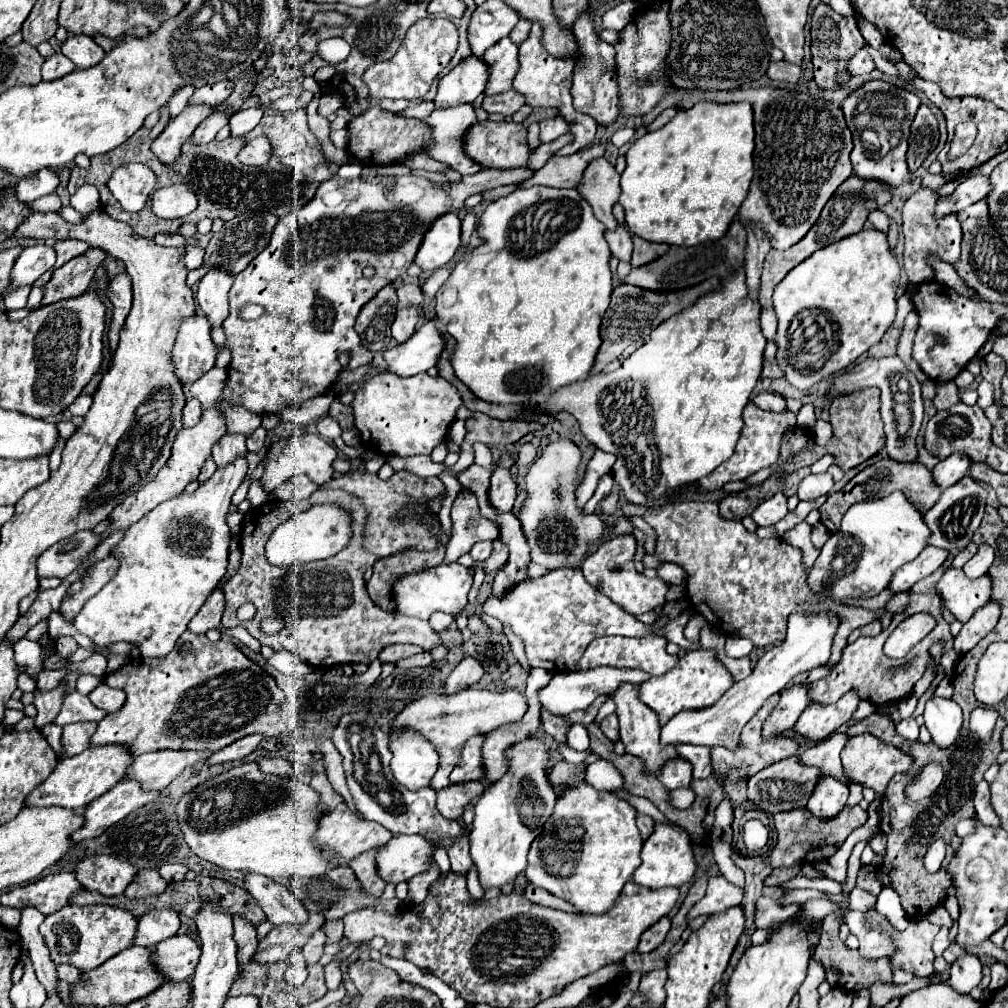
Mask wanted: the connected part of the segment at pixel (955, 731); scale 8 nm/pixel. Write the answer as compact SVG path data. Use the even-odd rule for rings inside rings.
M945 698L927 700L923 718L927 730L933 736L933 742L939 748L949 748L957 740L963 724L963 712L959 704L955 704L953 700Z

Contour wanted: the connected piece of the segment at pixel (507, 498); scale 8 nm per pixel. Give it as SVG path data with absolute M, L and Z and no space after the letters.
M497 466L491 476L491 488L489 488L489 500L495 510L507 512L513 508L517 494L517 484L511 476L511 470Z

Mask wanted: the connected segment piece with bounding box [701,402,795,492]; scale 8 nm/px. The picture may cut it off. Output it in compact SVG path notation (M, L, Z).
M749 402L745 408L743 408L743 430L741 430L741 438L737 442L737 448L735 448L735 454L721 466L717 466L709 476L701 478L701 486L705 492L711 492L711 490L719 490L725 482L731 482L731 480L745 480L747 476L755 474L757 470L761 468L767 468L771 466L775 460L777 460L777 454L779 454L779 442L781 442L781 436L785 432L785 428L793 426L795 424L795 414L787 408L785 412L769 412L769 410L761 410L757 408L753 402Z

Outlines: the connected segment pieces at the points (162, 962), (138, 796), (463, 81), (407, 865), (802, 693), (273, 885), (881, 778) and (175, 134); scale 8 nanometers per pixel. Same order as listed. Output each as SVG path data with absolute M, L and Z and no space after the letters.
M173 936L159 942L153 950L153 966L161 972L163 980L181 982L193 974L201 956L199 944L189 936Z
M121 780L115 788L111 788L85 808L85 826L73 834L73 840L81 842L101 836L115 822L123 820L147 802L157 800L159 794L159 790L149 792L141 788L141 782L137 780Z
M469 56L461 60L449 74L439 80L439 90L435 96L435 106L455 106L463 102L475 102L477 96L483 94L485 84L489 80L489 68L477 56Z
M395 836L377 854L379 874L395 884L409 880L431 868L435 850L423 836Z
M809 682L791 684L781 692L781 700L773 714L767 718L763 726L763 736L775 736L795 726L797 718L809 704Z
M245 874L243 888L257 900L271 924L293 924L301 928L307 922L309 912L295 900L287 886L259 874Z
M859 734L859 736L849 738L841 756L843 756L843 766L849 772L849 776L853 778L853 782L861 782L863 786L873 788L879 794L885 792L885 786L893 774L897 774L897 772L907 774L909 770L913 770L913 758L909 756L909 752L903 752L897 746L885 744L879 738L875 738L873 734Z
M195 104L195 106L187 106L181 114L173 116L165 130L153 140L151 144L151 152L165 164L175 162L181 154L181 146L191 138L193 130L207 118L211 116L215 110L207 104Z

